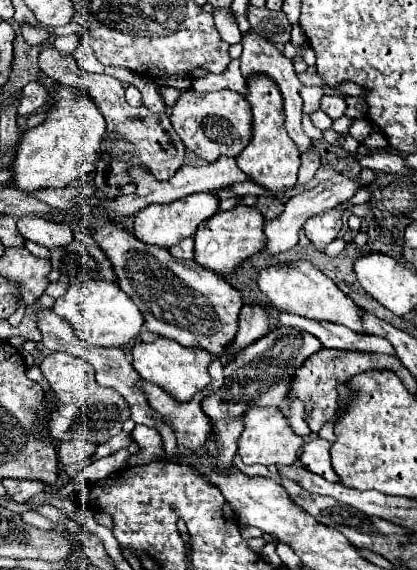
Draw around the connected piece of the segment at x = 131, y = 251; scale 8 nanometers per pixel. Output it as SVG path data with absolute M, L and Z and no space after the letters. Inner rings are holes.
M94 217L90 223L94 227L94 241L100 245L100 249L106 253L106 257L112 261L112 269L116 273L116 283L142 311L142 315L146 319L146 323L144 323L146 329L160 337L174 339L184 347L202 347L212 357L218 357L222 353L224 345L228 345L228 341L232 341L232 337L236 335L238 313L244 305L240 291L234 289L232 285L228 285L214 271L198 265L194 259L176 259L170 255L168 249L144 245L124 225L114 223L108 217Z

